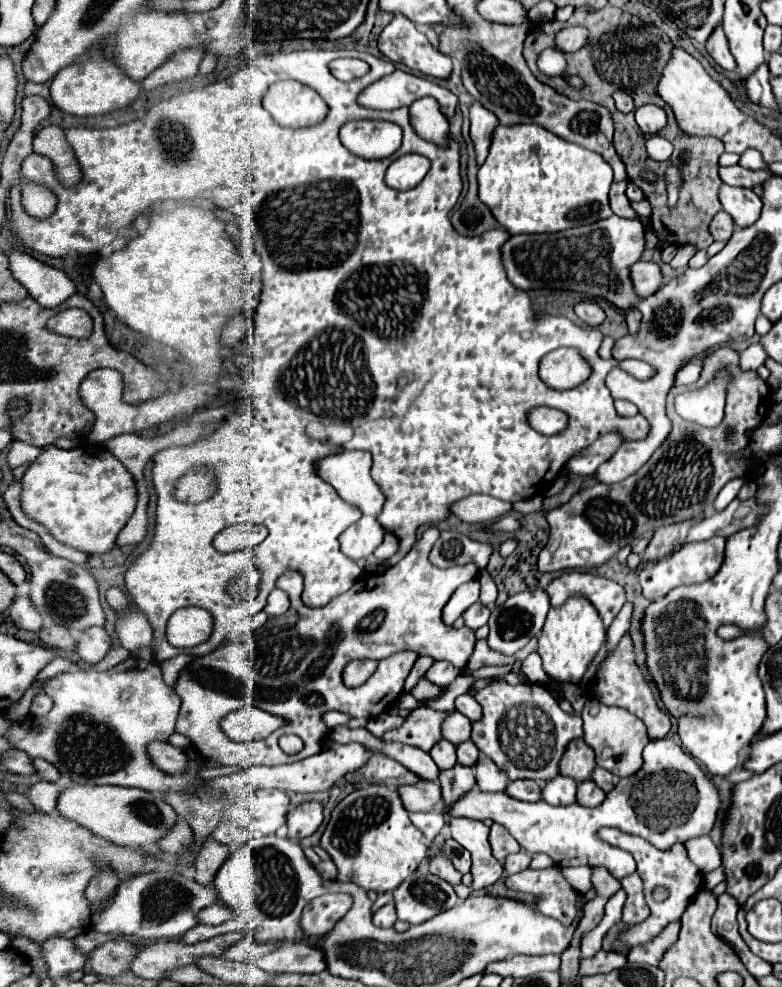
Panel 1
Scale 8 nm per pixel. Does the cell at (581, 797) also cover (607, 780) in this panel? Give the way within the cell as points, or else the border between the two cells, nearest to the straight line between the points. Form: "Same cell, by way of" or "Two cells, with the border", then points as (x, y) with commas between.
Two cells, with the border (590, 778), (597, 786), (600, 786), (600, 789), (603, 789), (607, 794)

